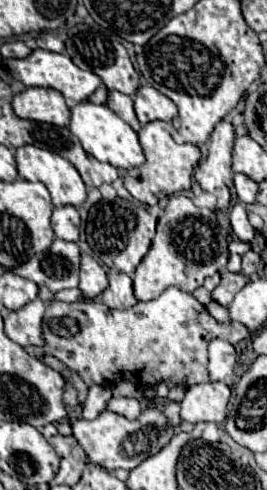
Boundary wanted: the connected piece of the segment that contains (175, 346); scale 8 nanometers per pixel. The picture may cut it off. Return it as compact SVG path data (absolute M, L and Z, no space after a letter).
M166 289L158 299L142 303L138 301L134 307L126 311L110 309L102 303L62 303L54 301L48 303L44 319L42 319L42 345L28 345L26 353L32 357L40 359L44 355L52 355L58 361L62 361L70 371L78 373L80 379L90 387L90 385L104 385L110 387L116 381L132 381L138 387L154 387L158 381L168 383L168 387L190 387L194 383L206 383L210 381L208 377L208 343L212 339L224 339L230 341L232 345L244 341L250 335L250 331L242 323L218 323L214 317L210 317L208 309L192 295L192 293L182 293L180 289Z

